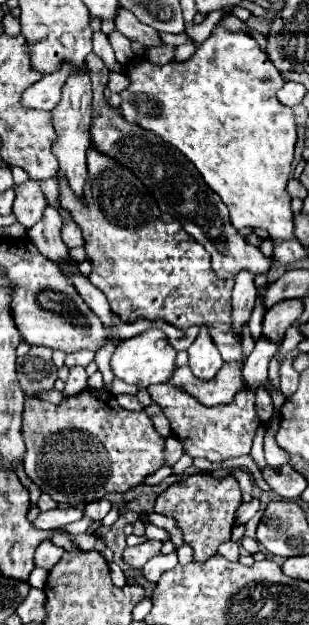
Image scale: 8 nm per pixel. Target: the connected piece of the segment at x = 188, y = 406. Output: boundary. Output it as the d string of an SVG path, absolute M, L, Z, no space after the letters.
M157 384L147 388L147 392L151 400L163 408L171 422L173 436L185 444L187 454L207 458L209 462L223 462L227 458L249 454L255 430L259 426L259 418L255 414L255 394L251 390L241 390L233 404L217 404L211 408L199 404L191 394L183 392L183 388L175 388L173 384Z

